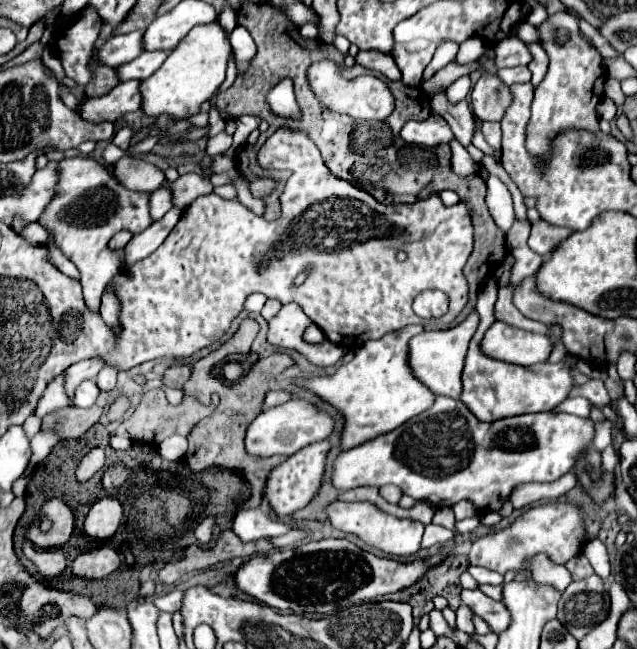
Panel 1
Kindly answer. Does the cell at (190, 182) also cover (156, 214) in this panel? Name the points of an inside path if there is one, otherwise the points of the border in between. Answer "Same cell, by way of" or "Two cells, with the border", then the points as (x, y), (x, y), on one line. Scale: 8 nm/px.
Two cells, with the border (162, 186), (164, 188), (167, 188), (171, 192), (171, 201), (174, 206)

